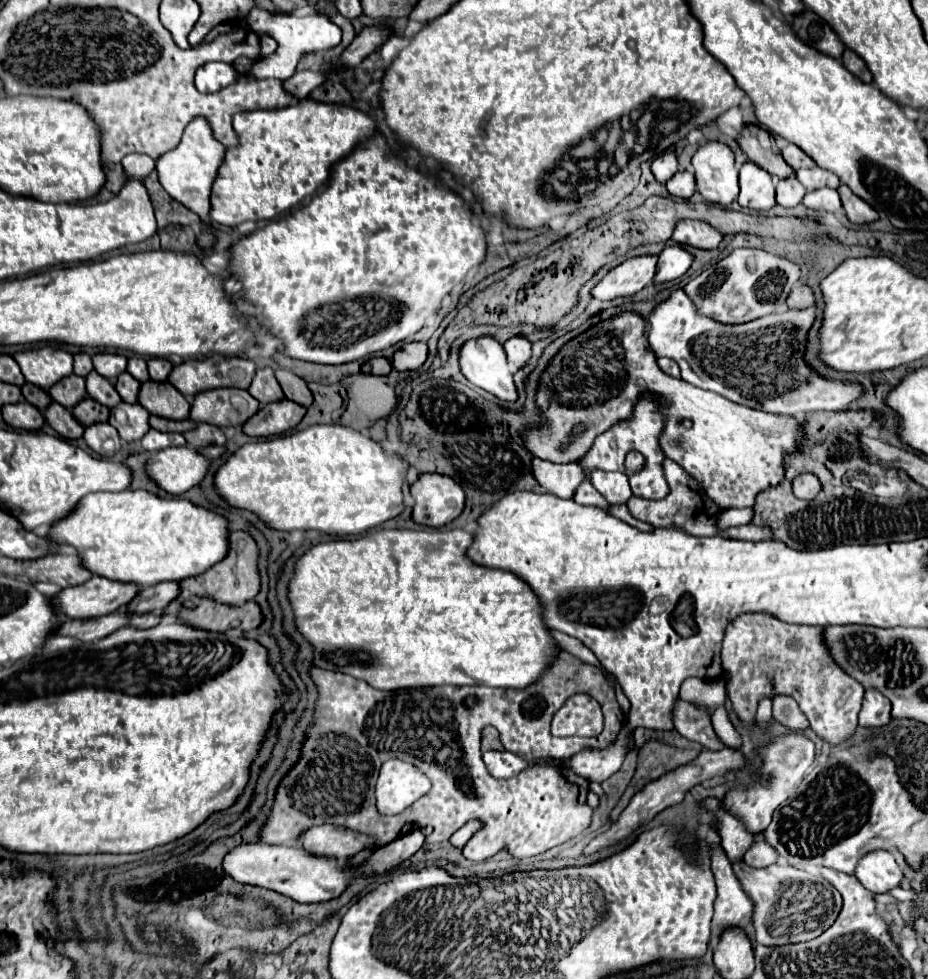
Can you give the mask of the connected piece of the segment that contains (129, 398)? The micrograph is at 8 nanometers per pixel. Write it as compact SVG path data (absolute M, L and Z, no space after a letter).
M123 372L117 382L115 382L115 390L119 392L121 400L127 404L137 404L137 392L139 392L139 382L133 380L133 376L129 376L129 372Z

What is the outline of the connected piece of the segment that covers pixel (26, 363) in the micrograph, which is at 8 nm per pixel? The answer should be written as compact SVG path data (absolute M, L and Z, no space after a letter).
M43 346L15 354L25 380L33 386L49 390L57 380L73 374L73 356L65 350Z

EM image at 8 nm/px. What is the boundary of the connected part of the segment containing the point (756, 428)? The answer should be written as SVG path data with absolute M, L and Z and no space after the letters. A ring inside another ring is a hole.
M621 312L561 346L539 378L535 404L543 422L539 428L521 434L525 448L533 456L557 464L581 460L593 446L595 436L631 418L639 396L651 392L667 416L659 436L665 458L677 462L693 476L719 510L751 508L757 492L777 486L783 480L785 456L797 448L797 436L801 434L797 418L751 410L717 396L717 392L701 390L665 374L649 348L645 326L647 322L641 314ZM683 420L691 420L693 428L685 428ZM579 422L587 424L587 432L561 450L569 442L573 426Z

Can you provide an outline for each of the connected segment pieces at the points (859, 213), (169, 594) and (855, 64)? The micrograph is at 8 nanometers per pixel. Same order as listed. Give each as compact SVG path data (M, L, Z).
M841 184L837 190L841 194L843 208L845 208L845 212L853 224L867 224L867 222L873 222L879 218L877 210L873 206L869 206L863 198L855 196L847 184Z
M163 582L155 586L145 586L137 592L137 596L123 606L123 612L131 614L147 614L147 612L161 612L169 600L173 600L179 594L177 582Z
M845 48L843 56L841 56L841 62L845 64L847 70L851 70L855 76L859 76L859 80L863 80L863 82L873 82L873 76L871 76L867 64L865 64L853 50Z

